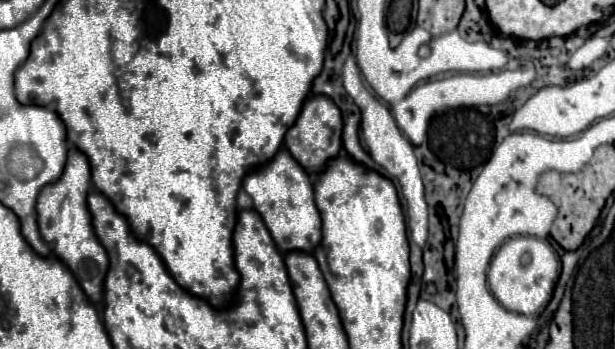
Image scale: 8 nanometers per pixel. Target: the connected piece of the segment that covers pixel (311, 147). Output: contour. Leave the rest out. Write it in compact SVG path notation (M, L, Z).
M309 95L295 123L285 133L283 145L307 171L315 173L315 171L321 171L329 159L337 157L341 149L341 127L343 123L341 123L339 107L335 107L335 103L325 95Z

